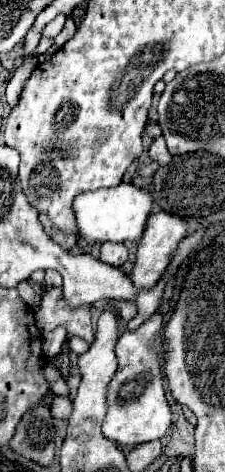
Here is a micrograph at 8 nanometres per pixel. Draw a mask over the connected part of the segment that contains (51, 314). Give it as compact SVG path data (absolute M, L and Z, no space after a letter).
M49 287L41 297L41 307L35 311L37 327L43 331L53 331L55 327L65 327L67 337L81 337L87 343L93 339L91 307L71 307L63 299L61 287Z

